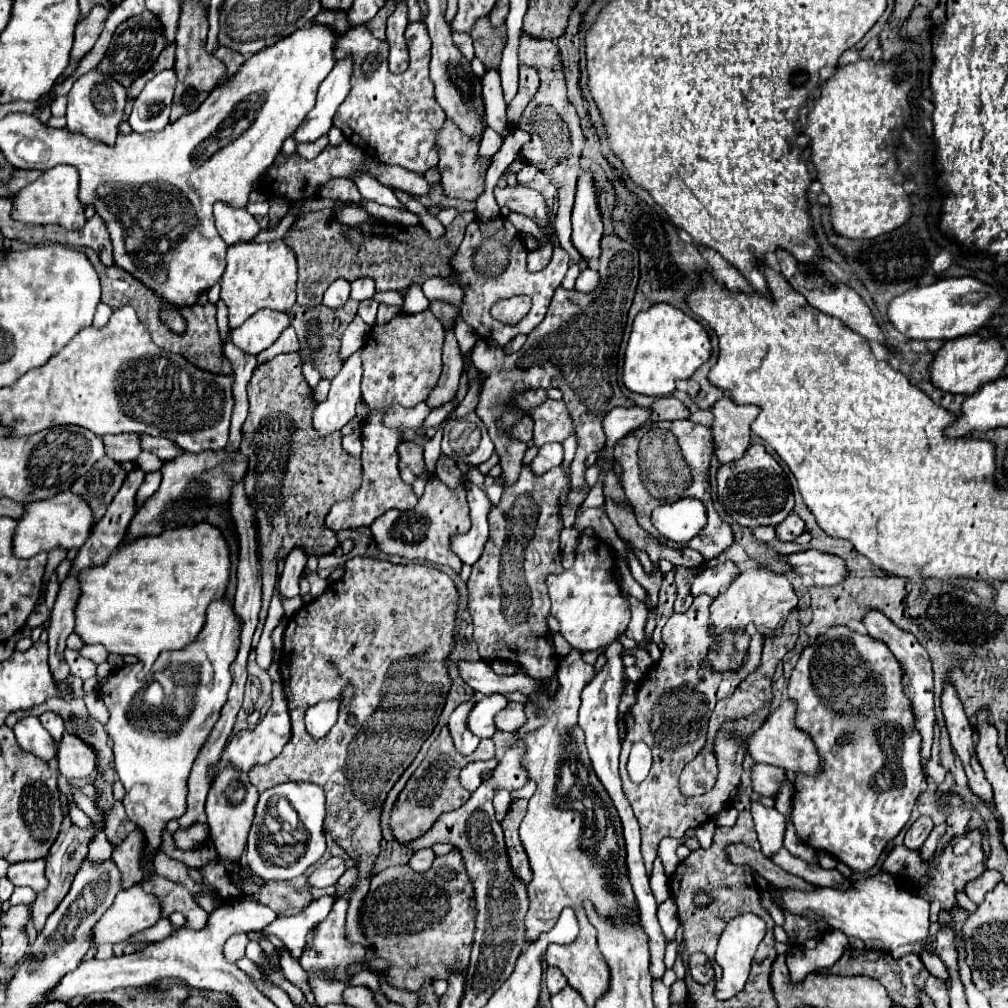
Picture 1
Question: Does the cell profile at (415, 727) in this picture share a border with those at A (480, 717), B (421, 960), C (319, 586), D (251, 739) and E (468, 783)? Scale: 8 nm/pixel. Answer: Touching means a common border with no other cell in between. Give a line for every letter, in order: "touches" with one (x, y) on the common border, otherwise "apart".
A: apart
B: touches (362, 922)
C: touches (323, 593)
D: touches (288, 717)
E: apart

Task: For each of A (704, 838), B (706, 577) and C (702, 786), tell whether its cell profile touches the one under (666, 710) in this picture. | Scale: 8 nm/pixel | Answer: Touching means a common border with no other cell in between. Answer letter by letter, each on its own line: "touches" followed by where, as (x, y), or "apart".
A: touches (704, 823)
B: touches (703, 594)
C: touches (690, 762)

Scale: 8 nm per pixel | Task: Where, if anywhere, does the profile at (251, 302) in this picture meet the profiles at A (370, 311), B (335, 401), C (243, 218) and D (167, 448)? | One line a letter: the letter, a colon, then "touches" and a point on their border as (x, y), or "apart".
A: apart
B: apart
C: touches (240, 242)
D: apart

